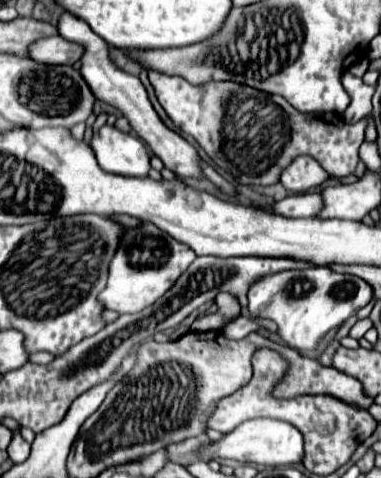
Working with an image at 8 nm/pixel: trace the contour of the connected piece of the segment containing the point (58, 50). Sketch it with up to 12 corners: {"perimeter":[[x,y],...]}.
{"perimeter":[[60,35],[38,39],[28,57],[48,65],[74,65],[82,47]]}

